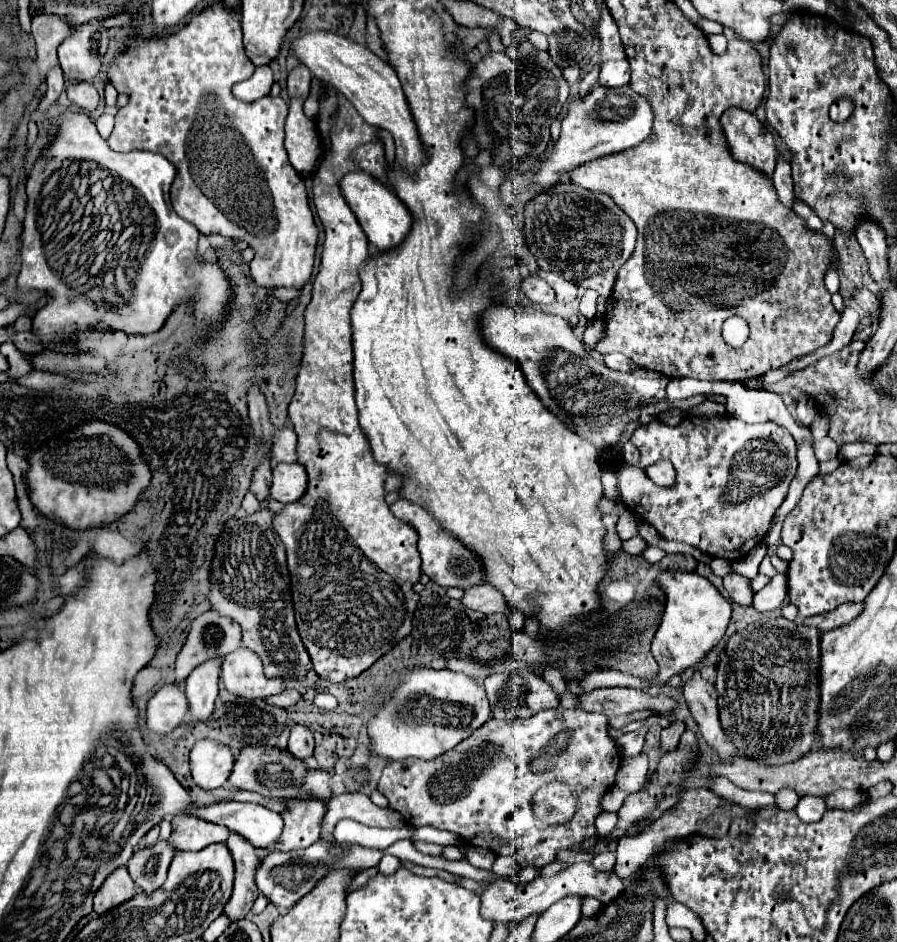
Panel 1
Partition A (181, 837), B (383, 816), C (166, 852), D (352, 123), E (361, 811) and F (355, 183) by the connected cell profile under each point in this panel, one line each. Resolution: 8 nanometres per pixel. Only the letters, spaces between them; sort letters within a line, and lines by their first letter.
A
B E
C
D
F

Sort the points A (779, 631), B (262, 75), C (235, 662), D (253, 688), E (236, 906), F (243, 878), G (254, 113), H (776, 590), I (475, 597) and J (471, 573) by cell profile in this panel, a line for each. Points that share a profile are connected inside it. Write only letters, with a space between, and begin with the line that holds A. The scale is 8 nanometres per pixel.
A
B
C D
E F
G
H
I
J

